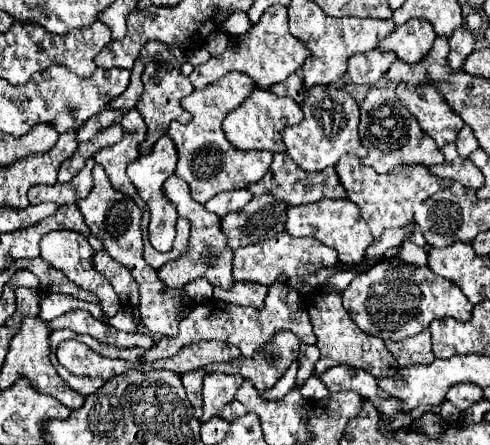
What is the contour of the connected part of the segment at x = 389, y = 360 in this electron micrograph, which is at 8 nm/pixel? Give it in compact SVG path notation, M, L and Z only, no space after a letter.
M321 286L315 288L313 294L309 294L309 318L313 324L313 332L317 336L317 348L321 350L321 358L315 364L315 374L317 372L325 372L327 368L345 364L345 366L353 366L353 368L363 368L367 372L371 372L375 378L387 378L387 376L395 376L395 372L399 370L399 364L395 364L395 358L391 356L391 352L385 348L385 342L377 336L365 334L347 314L347 310L341 304L341 292Z

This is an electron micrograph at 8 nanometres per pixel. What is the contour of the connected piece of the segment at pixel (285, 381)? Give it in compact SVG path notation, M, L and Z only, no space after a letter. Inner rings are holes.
M293 362L291 368L289 368L289 372L275 384L275 388L265 390L263 396L265 396L265 398L279 398L279 396L285 396L289 390L295 388L295 374L297 374L297 362Z

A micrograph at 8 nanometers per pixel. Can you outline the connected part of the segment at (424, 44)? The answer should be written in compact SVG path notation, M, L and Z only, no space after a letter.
M415 18L403 26L397 26L391 36L381 40L379 50L381 52L391 50L399 56L399 60L415 64L425 56L425 52L431 50L435 38L437 38L437 34L435 34L433 26L427 20Z

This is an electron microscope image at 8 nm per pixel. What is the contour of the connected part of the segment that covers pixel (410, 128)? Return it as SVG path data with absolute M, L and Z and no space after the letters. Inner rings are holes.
M371 88L361 104L361 122L359 122L359 138L367 148L367 158L363 164L375 168L379 174L387 174L397 164L425 164L431 168L433 164L443 162L443 154L439 146L421 130L415 122L415 116L401 104L395 94L395 88Z

